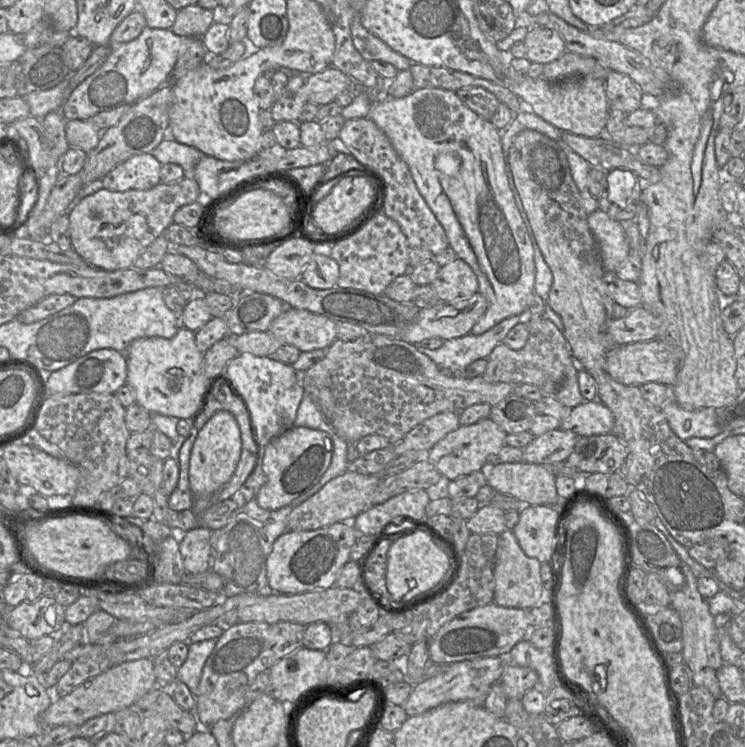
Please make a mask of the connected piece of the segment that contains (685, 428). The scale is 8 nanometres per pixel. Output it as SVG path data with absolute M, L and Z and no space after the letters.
M674 400L667 402L661 411L677 437L686 441L689 438L713 438L722 432L717 423L717 409L712 407L686 410Z

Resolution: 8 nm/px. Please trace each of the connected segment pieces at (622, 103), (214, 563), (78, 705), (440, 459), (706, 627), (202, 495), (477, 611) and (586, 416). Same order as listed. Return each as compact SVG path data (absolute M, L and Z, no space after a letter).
M610 71L605 79L605 92L609 109L621 110L629 114L641 108L643 93L626 74Z
M304 394L297 410L294 426L307 427L323 431L330 435L333 444L332 461L317 484L304 494L295 498L290 504L277 509L266 510L261 508L256 496L265 483L265 475L262 470L264 452L261 452L254 469L254 498L245 505L236 509L228 519L227 524L217 530L213 530L210 536L211 544L211 569L222 576L224 587L222 597L230 597L242 593L269 593L266 560L270 554L275 540L288 530L288 517L292 510L318 492L330 480L344 474L349 462L347 449L349 444L340 438L330 424L326 421L317 405L308 394Z
M141 658L126 661L108 668L76 687L71 693L61 696L41 715L44 728L74 724L82 725L87 720L109 712L134 707L134 704L149 691L157 686L153 659Z
M489 417L471 425L460 425L427 452L427 459L442 474L443 481L455 480L485 469L491 456L505 445L506 436L506 432Z
M687 564L682 565L681 571L684 585L682 589L670 592L670 596L671 607L677 610L682 623L684 663L692 672L694 686L706 688L717 699L722 696L717 671L724 664L720 651L720 630L715 626L714 616L709 611L708 599L703 598L698 590L698 577Z
M227 410L217 411L199 430L189 460L189 485L195 513L211 506L211 497L231 479L240 459L241 448L240 427L234 415Z
M492 602L465 611L445 624L433 637L430 646L430 662L451 664L482 657L507 657L511 649L530 632L527 610L499 606Z
M598 399L584 401L569 410L560 428L572 431L579 437L613 433L614 416Z

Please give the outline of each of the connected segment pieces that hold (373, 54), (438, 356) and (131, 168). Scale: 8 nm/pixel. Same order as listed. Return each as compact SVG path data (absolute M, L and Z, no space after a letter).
M356 13L351 22L351 35L355 48L367 61L385 61L392 64L398 71L409 69L412 64L419 64L396 52L364 28L360 13Z
M528 308L520 315L508 317L480 335L467 334L444 341L436 350L414 344L423 354L430 357L444 371L460 374L478 359L488 358L492 350L502 343L508 332L518 323L529 322Z
M151 154L134 155L118 164L101 180L110 191L148 190L161 183L162 164Z

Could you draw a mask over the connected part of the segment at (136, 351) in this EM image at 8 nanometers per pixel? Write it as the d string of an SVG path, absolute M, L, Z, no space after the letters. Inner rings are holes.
M183 327L170 339L136 339L124 355L127 361L127 384L135 391L136 402L151 414L189 420L209 381L203 371L203 353L197 348L195 332Z

